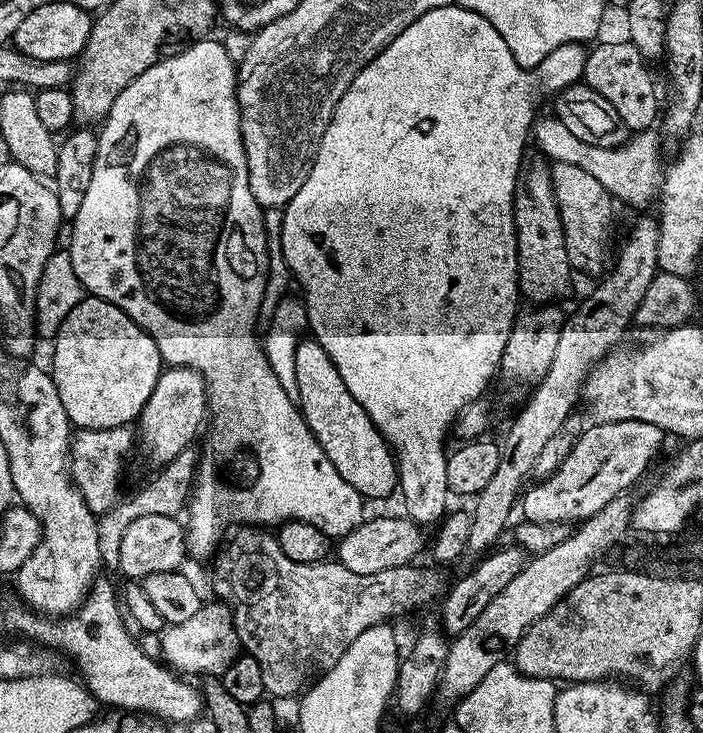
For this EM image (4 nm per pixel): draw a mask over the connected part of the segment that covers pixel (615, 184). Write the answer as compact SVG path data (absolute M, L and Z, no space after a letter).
M541 115L533 121L532 140L535 147L543 155L557 165L578 166L580 170L597 178L598 182L605 186L607 192L615 201L620 201L634 206L648 205L652 200L652 181L658 176L658 152L660 153L659 139L648 129L644 132L635 133L624 145L616 148L602 148L583 142L577 136L571 134L566 125L555 115Z

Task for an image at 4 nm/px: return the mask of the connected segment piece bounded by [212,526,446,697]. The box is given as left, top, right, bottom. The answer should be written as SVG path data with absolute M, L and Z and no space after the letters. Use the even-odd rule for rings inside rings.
M260 526L237 527L219 545L214 559L212 588L232 613L232 624L240 639L241 649L254 657L262 669L262 682L269 697L299 697L309 685L321 679L324 673L331 672L338 658L346 654L362 630L391 621L391 616L400 616L411 608L420 608L430 603L436 595L437 599L446 588L446 583L435 572L435 567L416 568L407 564L401 568L381 570L379 574L354 574L354 570L346 570L346 566L338 562L290 562L290 558L282 554L275 535Z

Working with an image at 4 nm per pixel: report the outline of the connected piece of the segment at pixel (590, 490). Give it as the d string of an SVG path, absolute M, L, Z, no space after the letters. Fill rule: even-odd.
M627 420L613 424L593 423L585 427L577 444L562 462L560 469L543 481L540 496L525 495L522 500L523 519L530 522L583 522L593 516L606 502L623 496L628 487L647 470L660 452L666 433L650 422Z

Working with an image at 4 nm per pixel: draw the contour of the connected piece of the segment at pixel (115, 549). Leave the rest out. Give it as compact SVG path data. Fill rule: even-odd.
M191 444L182 450L176 458L157 471L159 473L154 479L148 481L126 500L117 501L117 504L110 510L97 517L98 552L100 561L106 568L108 566L113 570L119 569L122 535L136 516L159 514L166 517L179 517L183 513L190 494L190 485L195 477L195 471L200 460L199 451L196 452L196 448L195 445Z

